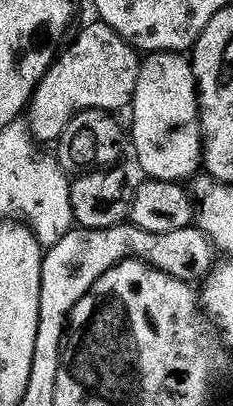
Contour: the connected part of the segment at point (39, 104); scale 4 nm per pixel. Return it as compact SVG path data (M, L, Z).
M92 21L78 32L64 51L60 51L35 84L25 110L25 123L36 143L56 141L69 119L83 109L117 112L130 103L135 92L140 57L136 49L125 43L108 24Z

